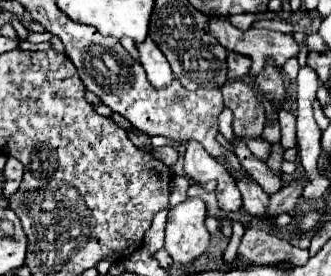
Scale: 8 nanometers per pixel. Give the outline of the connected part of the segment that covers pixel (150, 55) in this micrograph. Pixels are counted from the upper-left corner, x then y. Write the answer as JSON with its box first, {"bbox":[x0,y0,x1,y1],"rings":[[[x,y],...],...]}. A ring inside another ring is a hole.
{"bbox":[137,38,175,90],"rings":[[[147,38],[143,44],[137,44],[137,50],[141,54],[141,64],[153,88],[159,90],[161,86],[169,86],[175,80],[175,74],[171,72],[167,58],[161,54],[161,50],[155,46],[151,38]]]}

